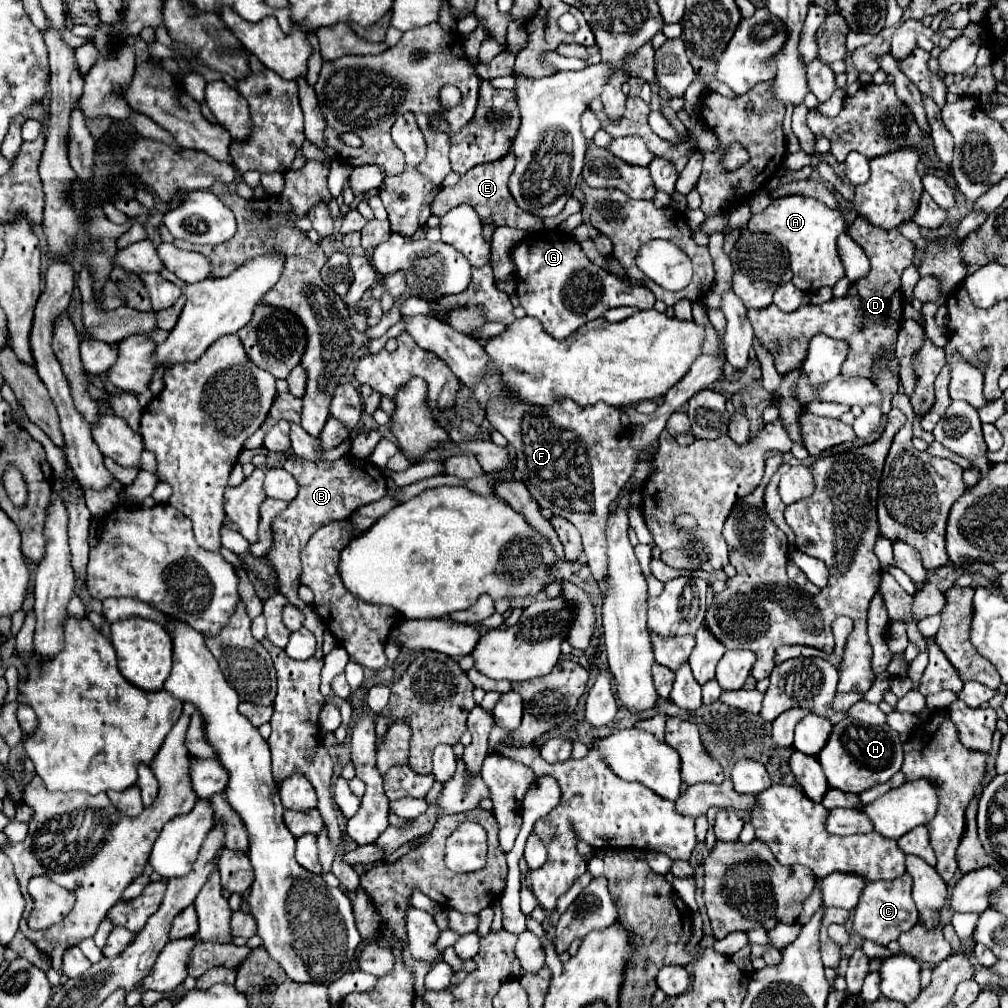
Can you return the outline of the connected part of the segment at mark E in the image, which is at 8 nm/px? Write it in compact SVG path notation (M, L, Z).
M510 152L508 156L504 156L502 160L496 160L496 162L490 162L490 164L480 164L480 166L474 166L470 168L464 176L460 176L458 184L456 186L450 186L450 188L442 188L434 200L434 204L430 206L432 208L432 214L434 216L444 216L448 210L456 208L458 204L468 204L472 206L480 220L484 224L492 224L492 226L512 226L512 228L520 228L520 230L528 230L528 232L538 232L542 230L542 218L536 218L528 212L524 212L522 208L518 208L518 204L514 202L512 194L508 192L508 178L514 170L514 154Z

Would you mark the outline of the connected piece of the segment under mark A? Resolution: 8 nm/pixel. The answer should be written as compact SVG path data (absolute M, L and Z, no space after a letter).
M802 194L772 198L770 206L760 214L754 214L748 222L750 232L774 234L782 246L786 246L790 254L790 268L794 272L792 284L804 292L834 286L844 276L844 266L836 248L836 238L844 232L844 228L846 224L840 210L828 208L826 204Z

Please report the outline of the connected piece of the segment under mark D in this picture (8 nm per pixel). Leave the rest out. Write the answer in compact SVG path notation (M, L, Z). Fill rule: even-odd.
M856 218L848 228L848 234L856 244L862 246L864 254L870 260L870 274L852 282L850 292L842 298L832 298L820 306L806 304L794 312L782 312L778 306L766 306L762 310L748 310L748 320L752 322L754 332L762 338L766 348L774 354L776 370L798 368L794 364L802 364L808 354L808 342L816 334L826 334L836 340L850 342L850 354L846 356L846 364L842 366L842 376L858 376L858 378L874 378L872 366L876 358L884 352L888 368L898 376L900 360L896 358L896 336L902 322L902 290L900 276L912 264L914 244L900 234L900 230L880 230L868 224L864 218Z

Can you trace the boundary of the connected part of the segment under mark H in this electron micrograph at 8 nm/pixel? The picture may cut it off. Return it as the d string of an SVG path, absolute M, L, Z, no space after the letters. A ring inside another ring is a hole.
M844 718L842 722L834 724L828 744L818 754L818 760L824 768L830 788L860 794L862 790L888 782L900 770L904 752L902 752L900 734L896 730L892 730L890 726L886 726L886 724L884 726L866 726L858 720Z

